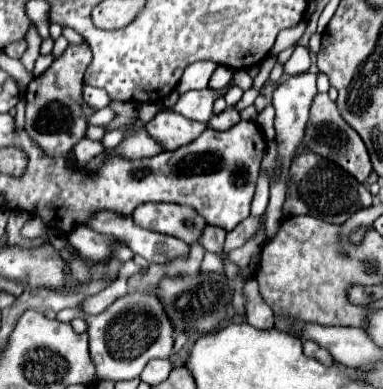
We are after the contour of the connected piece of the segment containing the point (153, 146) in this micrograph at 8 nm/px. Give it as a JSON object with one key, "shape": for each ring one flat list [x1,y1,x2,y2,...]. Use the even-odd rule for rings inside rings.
{"shape":[[139,129,135,135,131,135,129,139,125,139,117,151,129,159,135,159,135,157,153,157,157,153,163,151,163,147,147,133,147,129]]}

